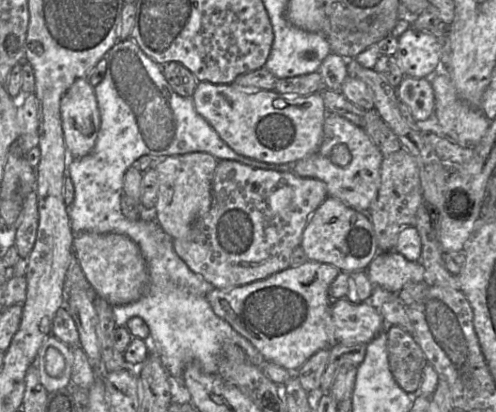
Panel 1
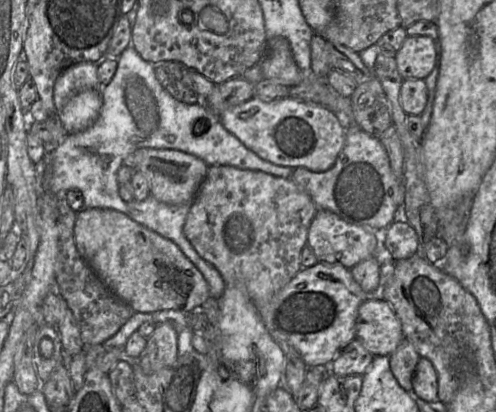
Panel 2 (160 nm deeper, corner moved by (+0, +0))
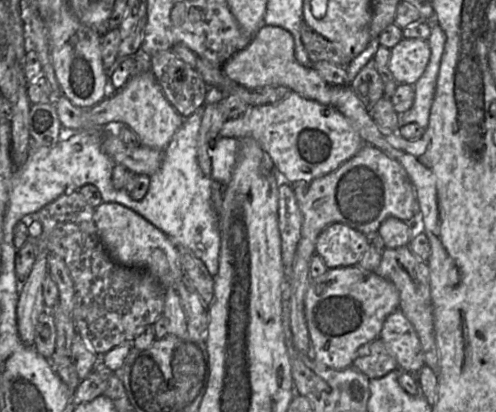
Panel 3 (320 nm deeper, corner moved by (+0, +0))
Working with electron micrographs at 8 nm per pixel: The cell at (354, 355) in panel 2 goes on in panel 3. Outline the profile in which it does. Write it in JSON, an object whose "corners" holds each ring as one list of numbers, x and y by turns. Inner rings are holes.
{"corners":[[377,338,367,344,363,353,354,359,351,367,373,379,398,369,398,364,383,341]]}

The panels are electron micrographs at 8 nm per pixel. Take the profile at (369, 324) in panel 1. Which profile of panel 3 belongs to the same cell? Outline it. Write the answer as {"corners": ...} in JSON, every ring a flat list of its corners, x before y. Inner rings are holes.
{"corners":[[400,309,387,316,379,339,393,355,401,371,417,375,425,365,418,335]]}

